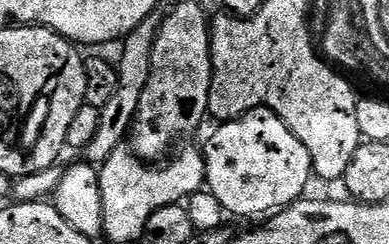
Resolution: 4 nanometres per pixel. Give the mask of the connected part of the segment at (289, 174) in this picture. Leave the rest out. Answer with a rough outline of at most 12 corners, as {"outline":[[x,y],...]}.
{"outline":[[274,111],[222,122],[205,187],[230,216],[296,203],[311,153]]}

